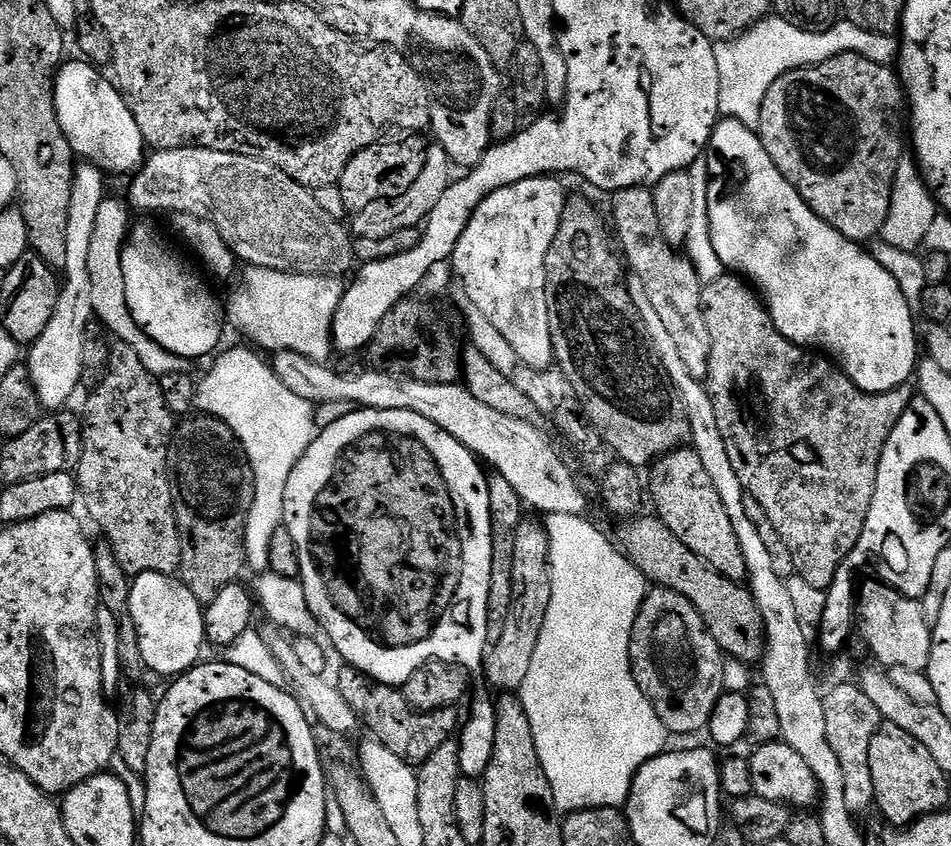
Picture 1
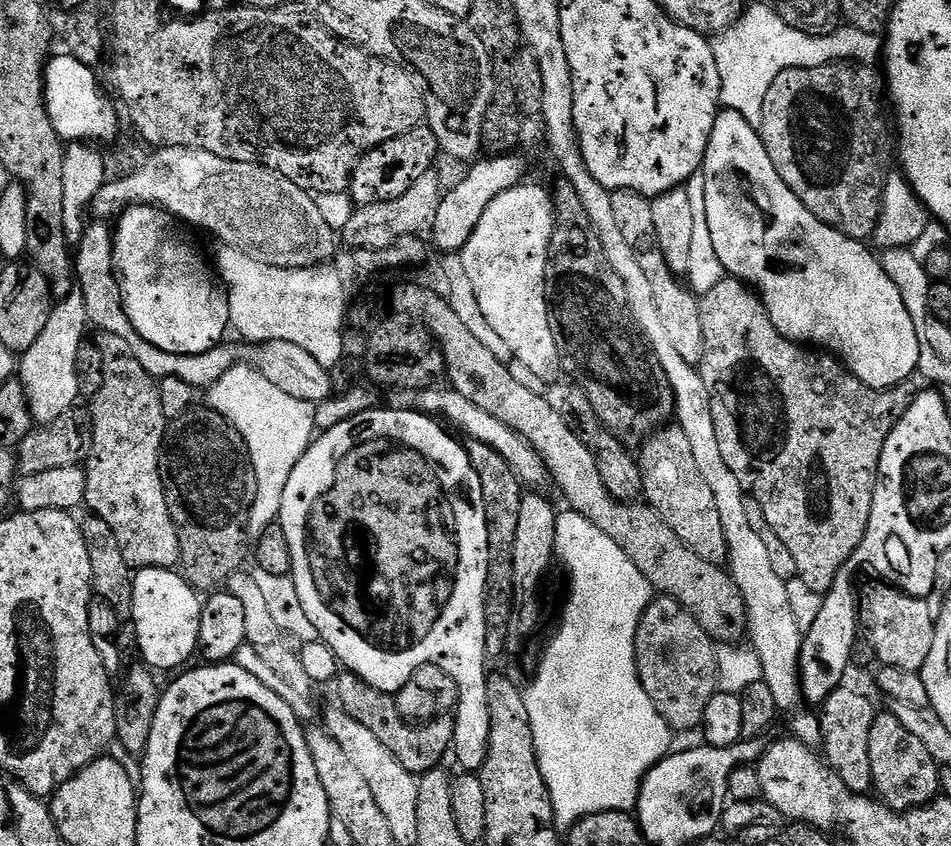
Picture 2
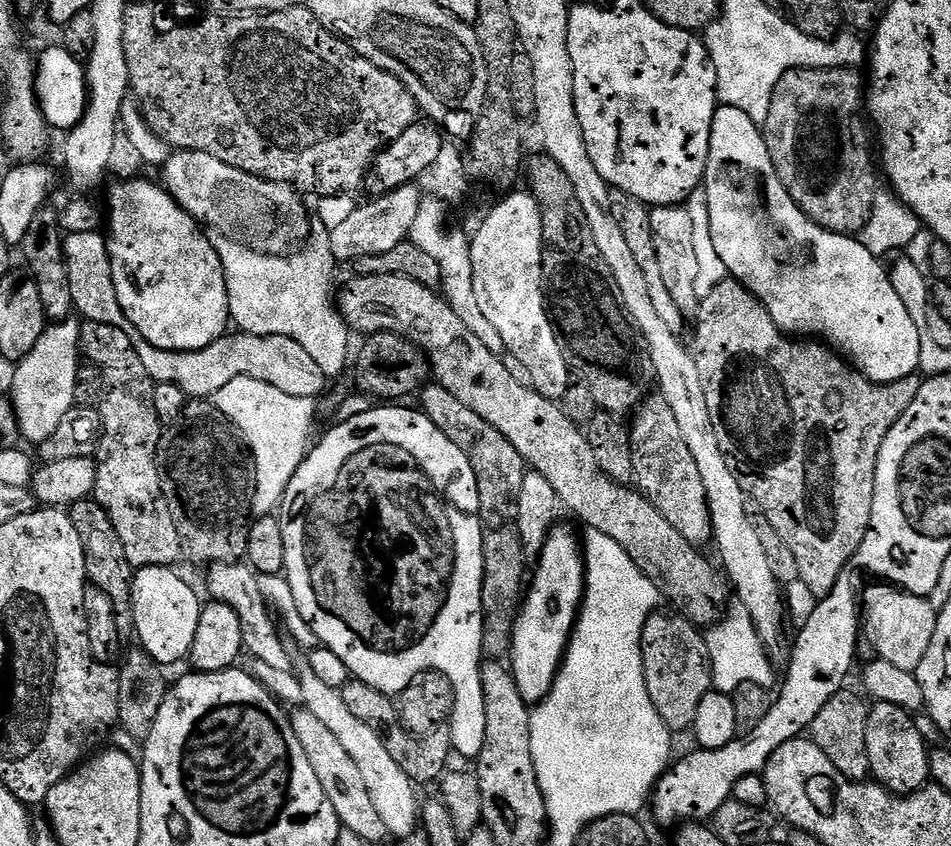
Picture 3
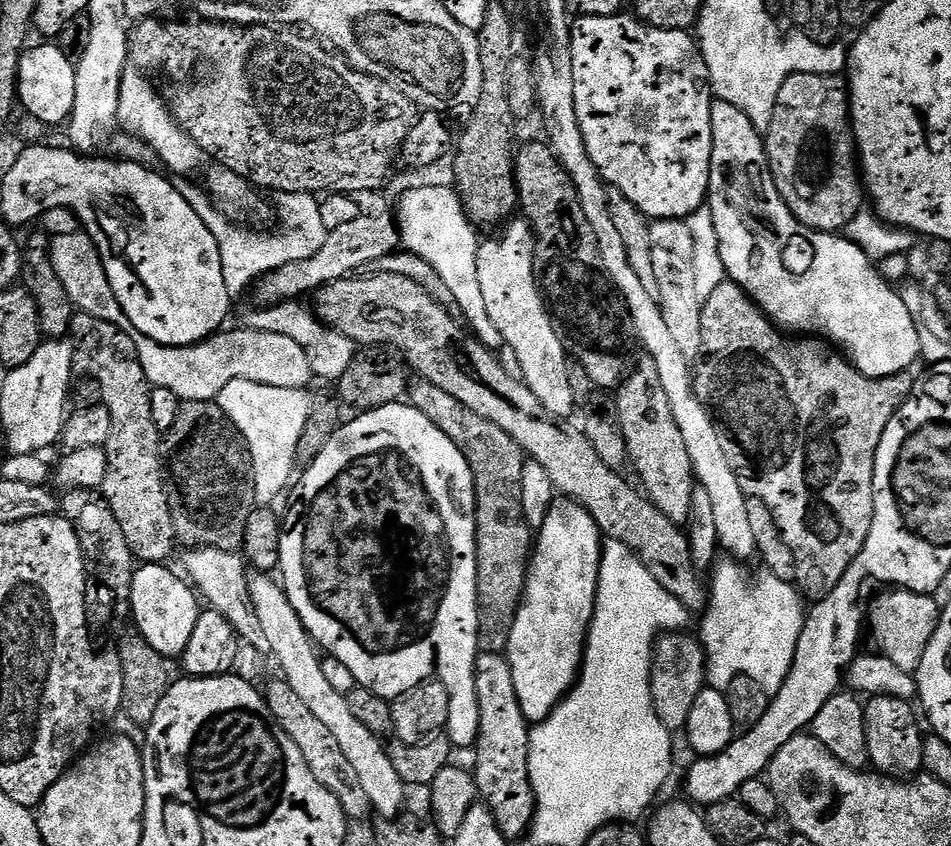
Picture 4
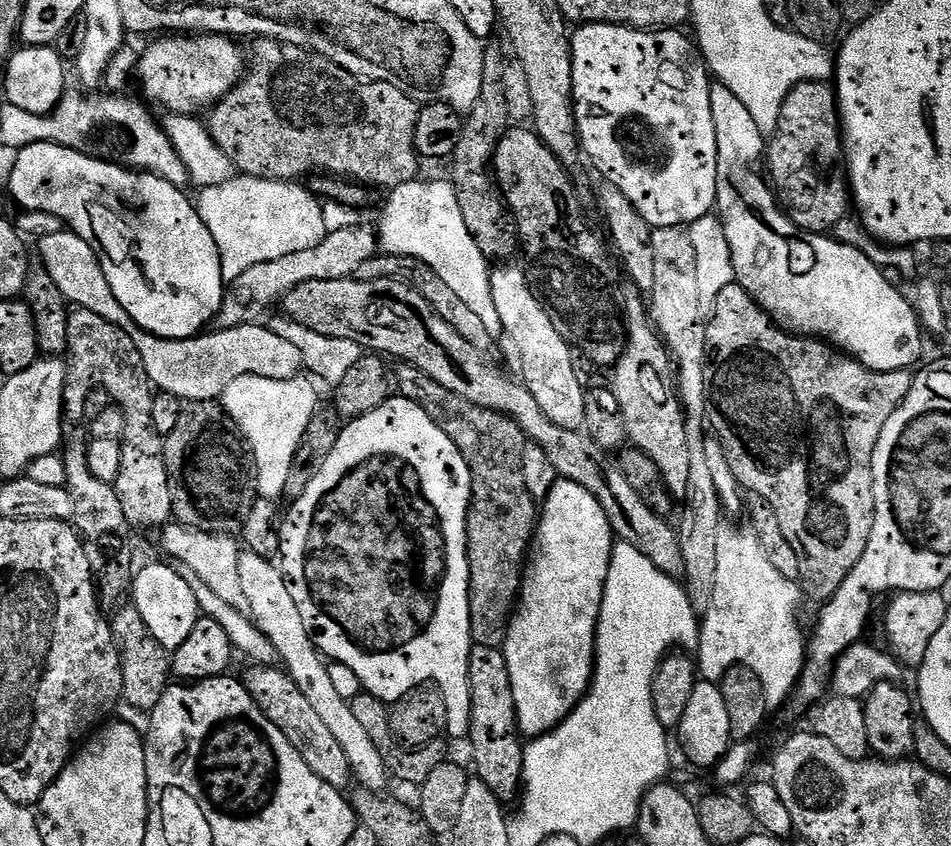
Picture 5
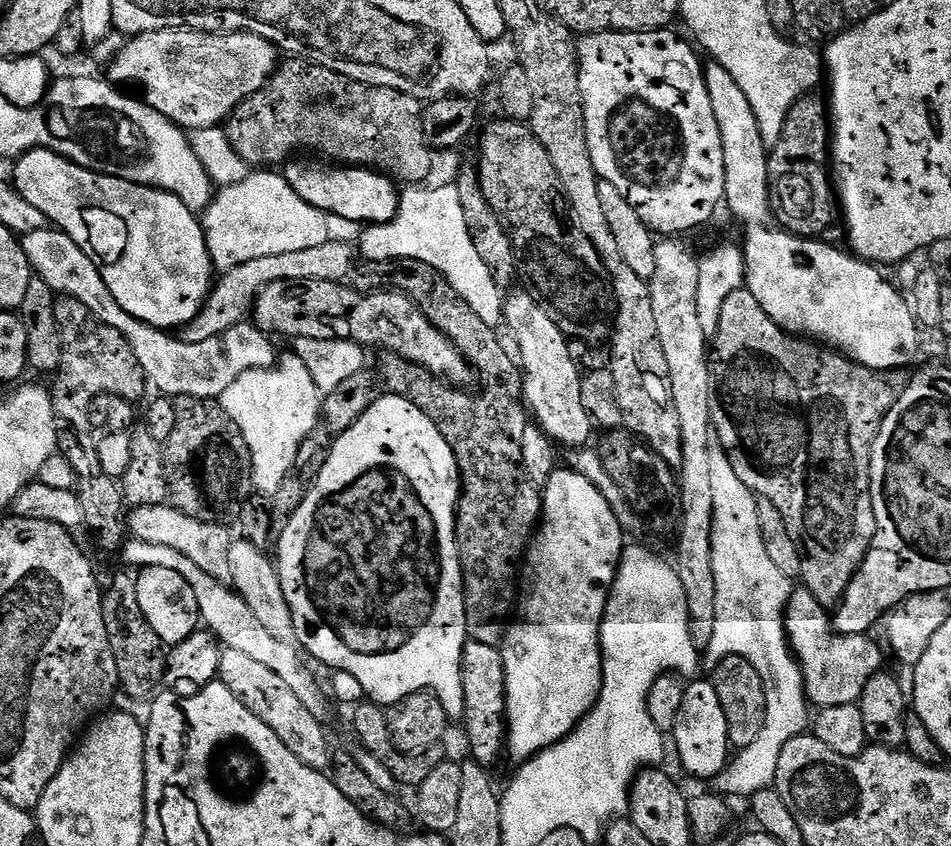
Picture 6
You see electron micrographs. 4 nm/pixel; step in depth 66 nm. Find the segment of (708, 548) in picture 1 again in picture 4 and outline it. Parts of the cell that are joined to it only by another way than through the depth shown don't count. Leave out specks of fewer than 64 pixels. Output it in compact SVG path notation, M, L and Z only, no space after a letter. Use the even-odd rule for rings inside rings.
M642 358L637 364L635 361L615 396L614 407L620 416L622 434L626 434L630 468L640 475L639 487L653 506L666 514L666 518L678 525L687 525L698 481L690 454L686 454L682 430L678 430L678 422L674 422L674 414L670 411L670 398L666 398L666 390L662 390L658 366L649 358Z

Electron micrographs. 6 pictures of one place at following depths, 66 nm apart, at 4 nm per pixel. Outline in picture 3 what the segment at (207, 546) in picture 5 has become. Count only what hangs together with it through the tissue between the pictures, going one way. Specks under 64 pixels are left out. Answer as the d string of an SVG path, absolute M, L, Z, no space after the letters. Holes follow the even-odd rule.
M237 562L234 564L213 564L207 569L208 592L212 600L220 600L230 610L238 614L238 622L242 622L242 634L247 655L252 660L266 662L266 666L273 670L292 672L294 660L288 657L288 650L284 646L284 640L268 613L268 604L264 601L264 592L260 589L261 581L257 573L253 572L247 563Z

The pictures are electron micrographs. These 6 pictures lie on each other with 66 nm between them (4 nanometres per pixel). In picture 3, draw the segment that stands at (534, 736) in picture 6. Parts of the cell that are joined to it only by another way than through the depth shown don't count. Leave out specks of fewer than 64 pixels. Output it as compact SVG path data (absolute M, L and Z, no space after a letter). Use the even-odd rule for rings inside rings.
M553 527L546 538L546 546L542 546L536 573L531 573L530 583L526 588L526 595L520 606L520 617L512 631L512 650L510 653L510 667L512 676L518 682L518 694L530 706L535 706L548 696L556 673L560 670L560 663L564 660L564 652L568 642L572 639L572 629L576 626L576 617L580 615L580 605L584 602L584 554L581 541L568 528Z

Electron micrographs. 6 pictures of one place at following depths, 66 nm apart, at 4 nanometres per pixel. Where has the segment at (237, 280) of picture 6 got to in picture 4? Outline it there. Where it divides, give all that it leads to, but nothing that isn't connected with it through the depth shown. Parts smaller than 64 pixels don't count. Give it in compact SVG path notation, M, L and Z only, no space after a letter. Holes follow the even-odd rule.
M356 216L353 220L341 219L336 228L329 231L322 250L318 250L305 260L281 265L278 270L267 272L265 276L256 281L254 293L256 292L257 305L272 307L276 304L287 303L289 300L301 299L300 296L306 293L309 295L323 285L332 281L347 279L353 274L359 273L370 262L378 262L378 258L386 258L400 247L400 230L397 221L393 217L392 220L388 216Z

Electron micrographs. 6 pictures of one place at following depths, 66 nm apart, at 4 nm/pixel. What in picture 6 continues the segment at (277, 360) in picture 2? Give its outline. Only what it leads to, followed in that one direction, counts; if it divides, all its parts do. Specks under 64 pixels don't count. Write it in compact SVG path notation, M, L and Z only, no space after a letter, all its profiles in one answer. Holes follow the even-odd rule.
M49 226L34 230L22 238L24 253L33 273L45 280L53 292L72 296L88 307L93 315L108 328L118 330L128 339L131 350L142 364L147 383L157 393L169 398L197 396L203 400L218 398L242 374L251 368L271 368L277 363L278 351L271 344L269 333L261 332L255 323L245 322L226 330L221 336L206 342L186 342L167 331L152 328L146 322L126 314L110 294L110 286L102 278L98 266L66 233Z

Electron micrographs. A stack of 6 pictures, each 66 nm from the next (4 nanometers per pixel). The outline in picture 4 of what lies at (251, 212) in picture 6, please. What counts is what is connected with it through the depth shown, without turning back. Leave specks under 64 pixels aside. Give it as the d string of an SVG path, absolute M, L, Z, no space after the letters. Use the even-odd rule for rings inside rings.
M185 187L183 194L218 242L218 250L222 254L222 278L226 278L226 290L234 298L240 298L247 288L249 291L267 272L276 271L290 262L305 260L322 250L329 234L322 222L321 201L311 192L282 192L275 197L274 208L285 228L281 236L251 236L247 227L237 226L224 215L203 187Z

